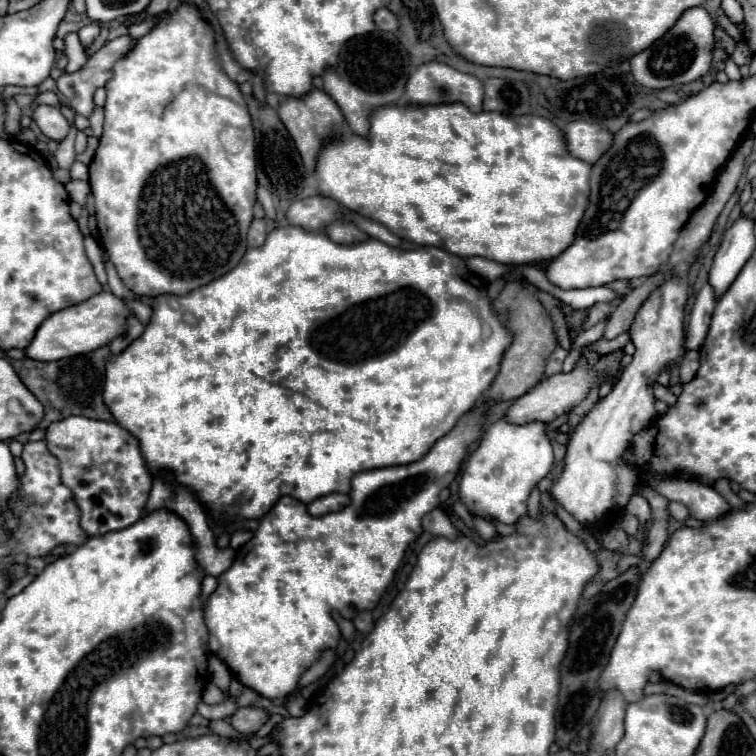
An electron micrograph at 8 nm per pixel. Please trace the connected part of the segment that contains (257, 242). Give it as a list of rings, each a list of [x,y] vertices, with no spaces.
[[[254,220],[248,230],[248,246],[250,248],[262,246],[264,240],[266,240],[266,224],[264,224],[264,220]]]

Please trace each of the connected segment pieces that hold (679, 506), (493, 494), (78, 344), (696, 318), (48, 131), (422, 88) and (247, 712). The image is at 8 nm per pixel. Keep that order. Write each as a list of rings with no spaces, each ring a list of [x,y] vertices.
[[[670,502],[670,514],[672,518],[676,518],[678,522],[686,522],[690,518],[690,510],[686,504],[682,502]]]
[[[500,418],[486,430],[480,446],[468,458],[460,480],[460,500],[466,508],[480,516],[500,518],[504,524],[514,524],[526,514],[526,502],[532,488],[550,472],[554,464],[552,444],[544,422],[510,424]]]
[[[102,290],[100,294],[92,296],[86,302],[80,302],[76,306],[64,308],[52,316],[48,316],[42,326],[38,328],[32,344],[26,348],[26,356],[32,360],[60,360],[70,358],[74,354],[86,354],[90,350],[102,348],[110,344],[118,334],[126,332],[126,322],[130,316],[128,304],[114,296],[110,290]]]
[[[704,284],[702,290],[696,296],[690,320],[688,320],[688,332],[686,332],[686,348],[698,350],[706,338],[706,330],[710,328],[710,318],[716,306],[716,292],[710,284]]]
[[[38,104],[34,110],[34,122],[38,124],[38,128],[52,140],[64,140],[64,136],[68,134],[68,120],[62,116],[62,112],[54,106],[46,106],[46,104]]]
[[[428,62],[416,68],[416,72],[410,76],[408,86],[408,104],[442,104],[442,102],[464,102],[472,112],[482,112],[482,100],[484,100],[484,86],[476,76],[462,74],[446,64],[440,62]]]
[[[248,706],[248,708],[240,708],[232,718],[232,726],[240,732],[240,734],[254,734],[260,730],[260,726],[270,718],[268,710],[264,708],[256,708],[256,706]]]

